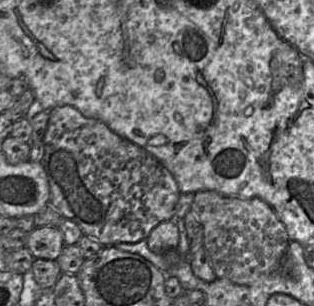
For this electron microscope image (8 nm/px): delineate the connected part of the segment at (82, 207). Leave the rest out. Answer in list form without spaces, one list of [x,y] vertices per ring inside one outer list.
[[[58,106],[47,111],[49,121],[43,138],[41,163],[49,183],[49,203],[63,218],[75,222],[83,235],[95,239],[102,246],[133,243],[146,239],[159,223],[173,218],[181,192],[171,173],[154,157],[73,106]]]

